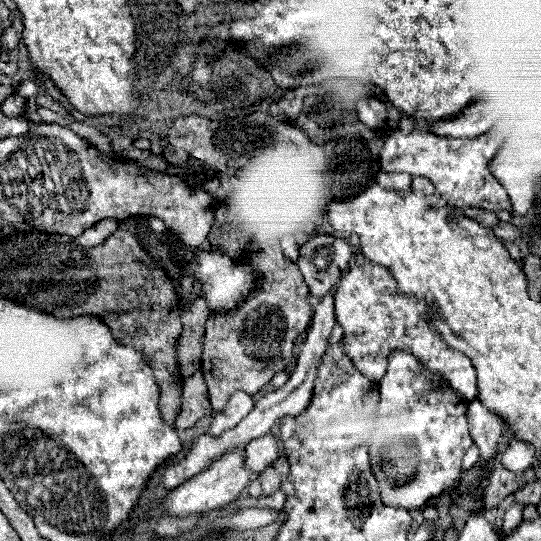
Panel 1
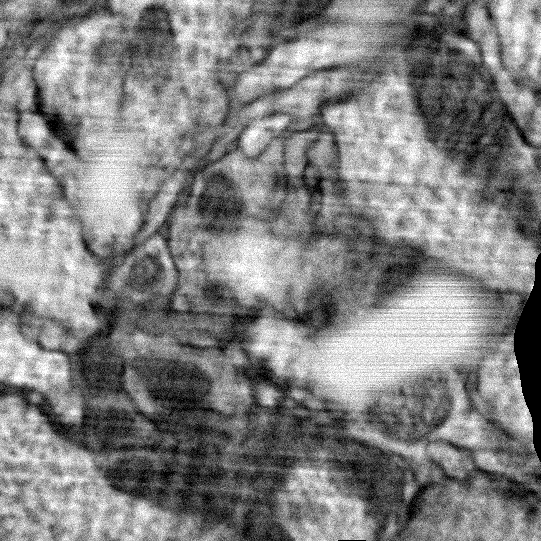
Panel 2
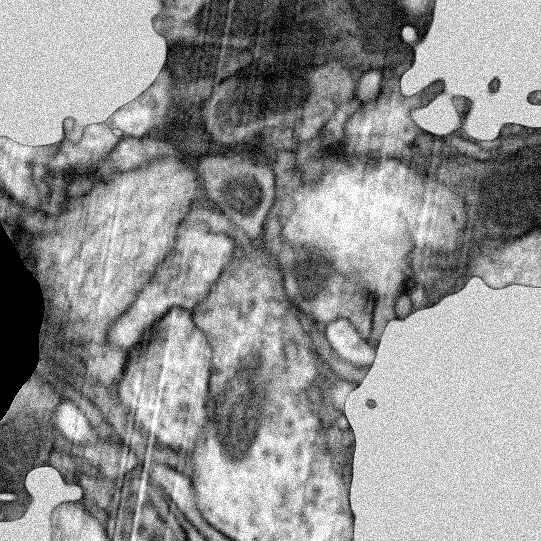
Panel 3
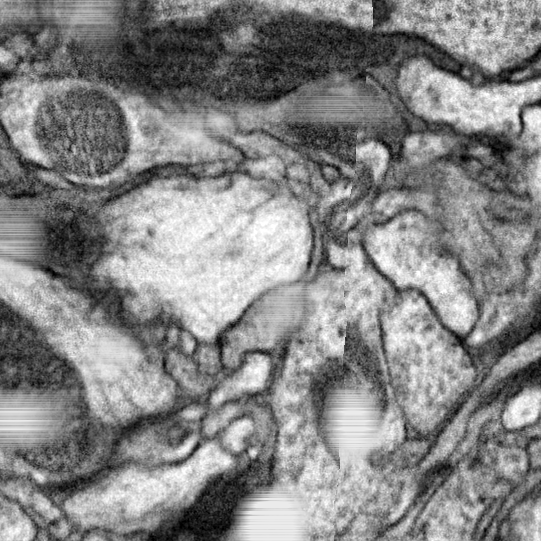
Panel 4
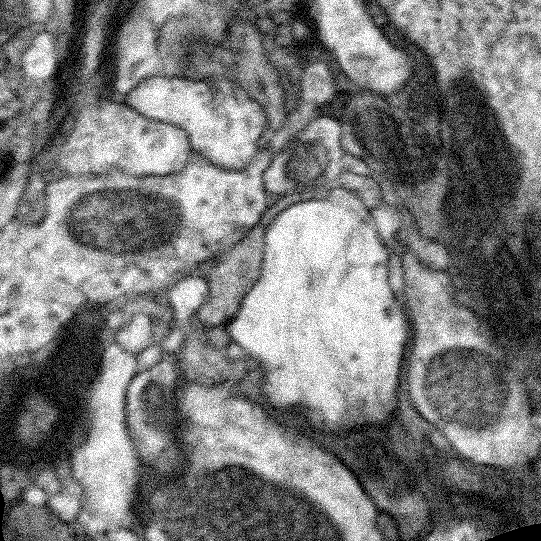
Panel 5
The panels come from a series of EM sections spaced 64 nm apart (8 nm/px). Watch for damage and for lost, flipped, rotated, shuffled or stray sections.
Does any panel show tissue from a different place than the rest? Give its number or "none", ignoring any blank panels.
none

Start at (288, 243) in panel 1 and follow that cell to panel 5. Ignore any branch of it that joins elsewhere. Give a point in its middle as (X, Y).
(388, 221)

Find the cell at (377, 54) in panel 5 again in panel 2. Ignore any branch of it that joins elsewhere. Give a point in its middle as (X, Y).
(0, 352)

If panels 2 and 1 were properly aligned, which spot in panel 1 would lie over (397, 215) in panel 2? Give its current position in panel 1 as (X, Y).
(87, 355)

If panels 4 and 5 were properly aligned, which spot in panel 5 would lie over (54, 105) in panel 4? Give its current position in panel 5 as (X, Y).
(503, 411)

